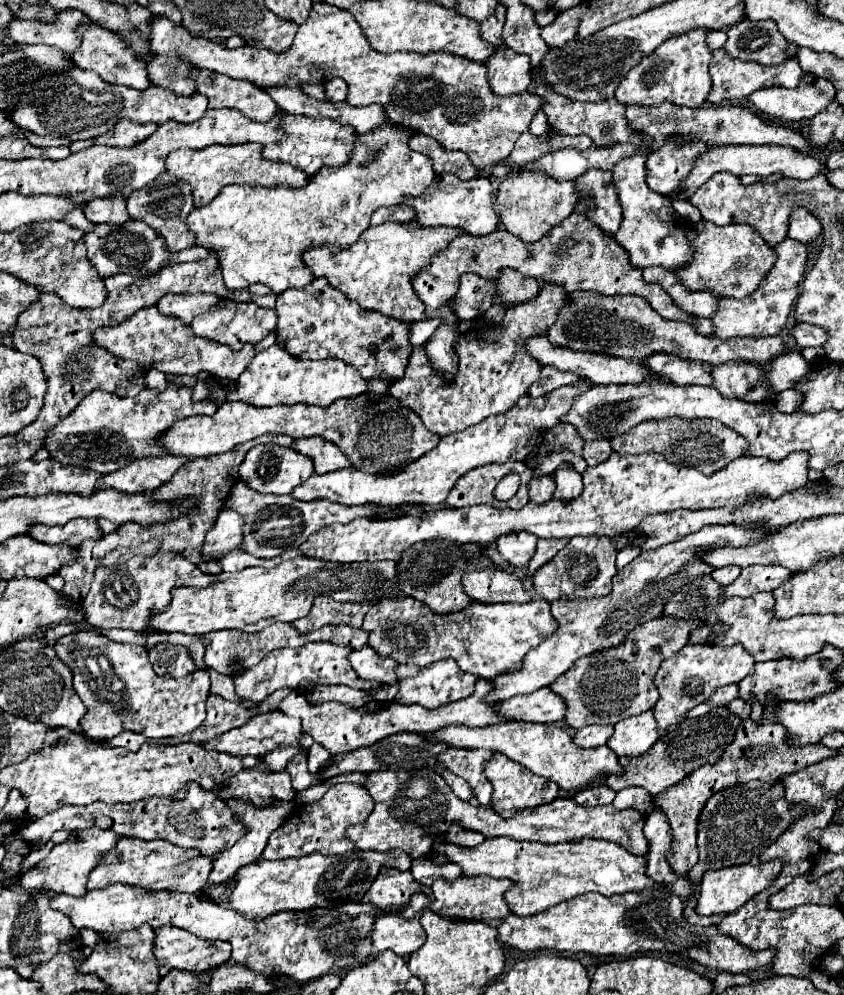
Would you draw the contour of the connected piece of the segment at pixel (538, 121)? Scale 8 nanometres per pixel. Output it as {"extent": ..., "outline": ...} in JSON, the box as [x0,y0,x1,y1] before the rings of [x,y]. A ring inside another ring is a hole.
{"extent":[531,112,549,134],"outline":[[[537,112],[537,116],[533,118],[531,122],[531,134],[543,134],[549,130],[549,124],[547,124],[547,116],[543,112]]]}

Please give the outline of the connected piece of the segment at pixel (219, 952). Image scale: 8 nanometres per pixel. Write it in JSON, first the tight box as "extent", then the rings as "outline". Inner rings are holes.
{"extent":[155,924,231,976],"outline":[[[165,924],[155,930],[155,958],[157,958],[157,968],[161,976],[169,974],[173,968],[175,970],[189,970],[189,972],[207,972],[231,958],[231,944],[227,942],[207,942],[191,936],[191,932],[175,928],[171,924]]]}

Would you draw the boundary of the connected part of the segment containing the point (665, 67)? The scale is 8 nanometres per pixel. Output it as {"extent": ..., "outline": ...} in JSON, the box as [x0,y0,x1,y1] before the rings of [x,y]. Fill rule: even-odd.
{"extent":[615,28,713,108],"outline":[[[695,28],[665,40],[653,50],[653,54],[643,56],[643,60],[627,72],[615,90],[615,98],[623,104],[639,106],[657,106],[661,102],[671,102],[687,108],[701,108],[711,90],[709,62],[713,52],[707,46],[707,34],[707,28]]]}

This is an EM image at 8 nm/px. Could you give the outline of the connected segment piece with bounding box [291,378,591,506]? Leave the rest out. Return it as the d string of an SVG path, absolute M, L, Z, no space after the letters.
M583 378L583 384L579 388L575 386L561 386L553 392L531 398L523 396L517 400L515 406L501 414L491 414L487 420L449 436L443 436L439 442L439 448L427 452L427 456L421 456L415 464L409 464L407 468L393 472L393 474L369 474L361 472L357 468L343 468L329 474L313 474L303 484L293 488L293 498L297 500L331 500L345 506L363 506L363 504L379 504L379 506L397 506L405 502L417 502L425 506L441 504L455 482L465 476L465 472L483 466L483 464L505 464L509 460L525 460L531 452L529 442L533 442L541 432L551 430L559 418L571 408L575 396L579 392L585 392L589 388L589 380Z

